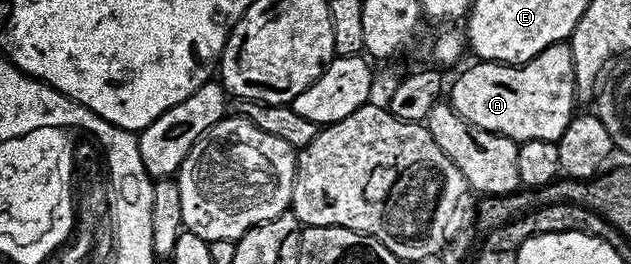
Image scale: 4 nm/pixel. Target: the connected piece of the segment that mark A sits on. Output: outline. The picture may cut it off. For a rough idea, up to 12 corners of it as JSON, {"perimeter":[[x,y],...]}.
{"perimeter":[[569,42],[521,65],[474,61],[448,102],[517,144],[576,111]]}

